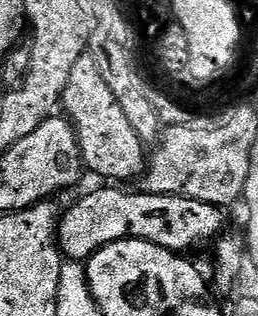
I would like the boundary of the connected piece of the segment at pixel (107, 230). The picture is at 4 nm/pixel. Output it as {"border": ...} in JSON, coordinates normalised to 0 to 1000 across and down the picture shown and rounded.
{"border":[[[415,589],[430,595],[368,595],[337,608],[295,646],[275,646],[260,661],[240,661],[221,696],[221,756],[229,791],[260,823],[310,829],[349,816],[380,785],[407,772],[430,772],[446,759],[578,759],[628,785],[651,785],[663,797],[725,804],[736,785],[787,772],[798,759],[829,763],[868,731],[864,684],[845,655],[798,646],[775,633],[744,633],[736,620],[674,620],[671,614],[624,614],[620,608],[488,608],[477,589]]]}

